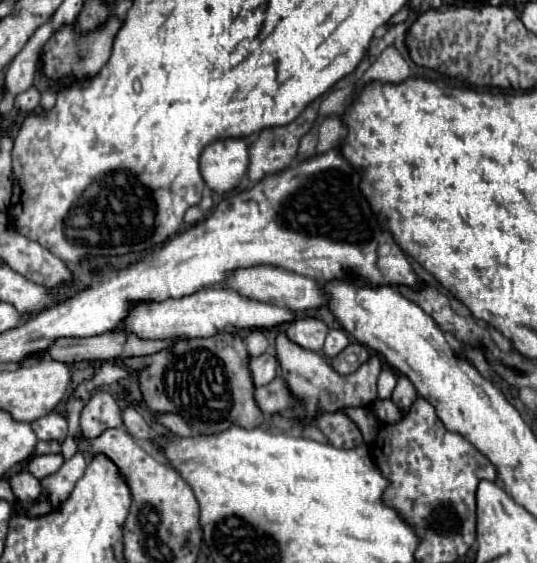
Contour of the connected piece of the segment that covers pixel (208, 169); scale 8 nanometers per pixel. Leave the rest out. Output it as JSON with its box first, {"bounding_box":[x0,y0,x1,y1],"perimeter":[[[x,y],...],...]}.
{"bounding_box":[199,138,249,194],"perimeter":[[[227,138],[205,146],[199,158],[199,168],[205,184],[219,194],[237,188],[249,168],[249,150],[245,140]]]}

